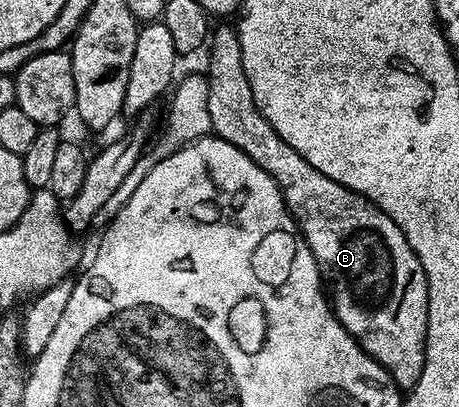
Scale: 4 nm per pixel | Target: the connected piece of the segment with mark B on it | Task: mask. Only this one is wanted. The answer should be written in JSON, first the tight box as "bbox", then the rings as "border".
{"bbox":[207,22,429,388],"border":[[[229,22],[218,23],[221,25],[212,29],[211,43],[208,45],[207,114],[211,114],[212,135],[239,146],[239,150],[243,150],[243,154],[247,154],[251,162],[271,174],[283,194],[289,213],[297,223],[297,229],[315,258],[317,271],[327,281],[327,288],[331,293],[331,307],[338,322],[353,335],[357,345],[368,356],[375,358],[375,362],[379,362],[389,371],[398,388],[413,388],[415,382],[419,382],[419,374],[423,374],[429,309],[427,278],[415,250],[411,250],[403,230],[399,230],[399,226],[395,226],[395,222],[391,222],[391,218],[387,218],[383,210],[379,210],[358,192],[339,186],[339,182],[331,182],[327,174],[319,174],[319,170],[315,170],[315,166],[311,166],[307,158],[300,156],[296,150],[291,150],[291,146],[287,146],[287,142],[283,142],[283,138],[275,134],[267,118],[263,118],[255,106],[249,79],[243,70],[237,29],[232,23],[225,23]]]}

